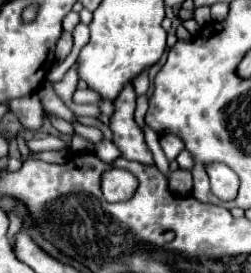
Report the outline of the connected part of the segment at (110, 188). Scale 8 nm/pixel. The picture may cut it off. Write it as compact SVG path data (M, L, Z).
M111 168L102 175L101 190L108 202L129 200L138 186L137 179L127 170Z

